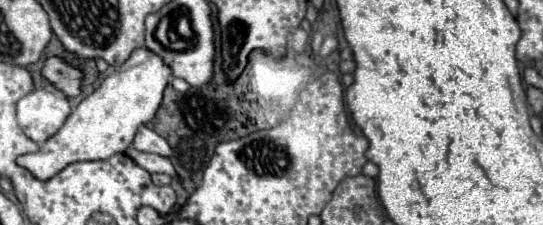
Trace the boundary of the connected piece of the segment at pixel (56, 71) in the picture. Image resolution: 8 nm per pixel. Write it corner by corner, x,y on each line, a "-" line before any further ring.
46,57
42,65
42,77
50,81
58,91
62,91
66,97
78,97
82,93
82,69
70,65
68,61
60,57

